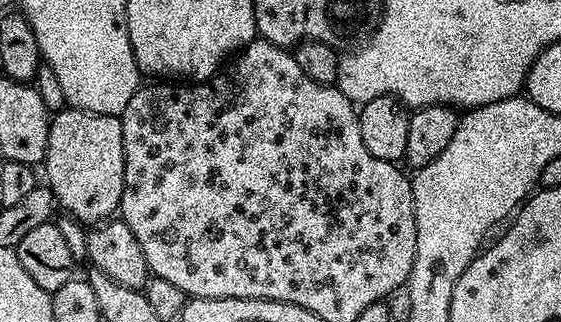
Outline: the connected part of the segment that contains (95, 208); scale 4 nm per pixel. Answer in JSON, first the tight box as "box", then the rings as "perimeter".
{"box":[42,106,124,225],"perimeter":[[[65,106],[55,112],[48,124],[48,148],[44,154],[42,171],[48,174],[46,185],[52,191],[53,200],[64,206],[63,210],[85,225],[99,225],[115,216],[120,210],[124,188],[124,138],[119,118],[99,115]]]}

